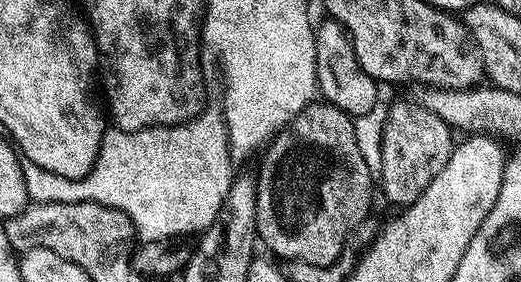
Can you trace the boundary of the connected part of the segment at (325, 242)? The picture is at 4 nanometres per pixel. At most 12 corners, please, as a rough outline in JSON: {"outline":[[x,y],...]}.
{"outline":[[303,108],[265,147],[256,220],[278,260],[332,264],[371,217],[354,119]]}

